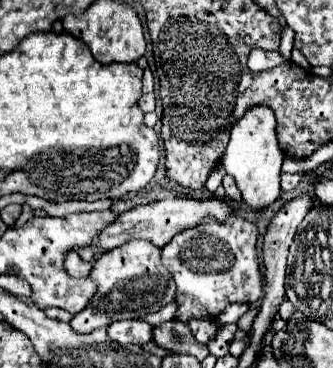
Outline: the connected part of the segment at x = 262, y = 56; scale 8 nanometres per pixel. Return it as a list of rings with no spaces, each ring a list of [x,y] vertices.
[[[254,48],[248,56],[248,68],[254,70],[254,72],[262,72],[262,70],[268,70],[268,68],[276,68],[280,66],[284,60],[278,52],[268,52],[268,50],[262,50],[262,48]]]

